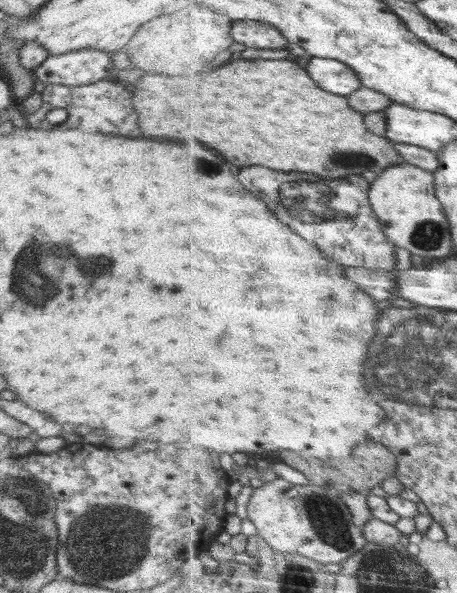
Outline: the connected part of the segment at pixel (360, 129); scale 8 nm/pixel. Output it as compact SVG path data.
M242 57L240 61L232 61L232 63L222 65L218 71L200 73L200 75L182 75L182 77L166 77L166 75L146 73L132 87L134 87L132 89L132 103L134 103L134 109L138 113L138 125L140 125L144 135L168 137L168 139L180 139L180 141L204 141L204 143L216 147L218 151L222 151L227 159L240 169L254 165L266 165L266 167L272 167L272 169L277 169L278 171L313 172L320 174L326 179L340 179L347 178L352 174L363 174L367 169L375 169L378 173L383 173L389 167L407 163L404 156L400 155L400 152L395 148L397 142L387 136L382 137L374 133L367 126L366 115L360 113L349 104L349 96L322 89L317 84L317 81L312 78L307 68L300 67L298 62L288 60L288 58L248 61L248 59Z

